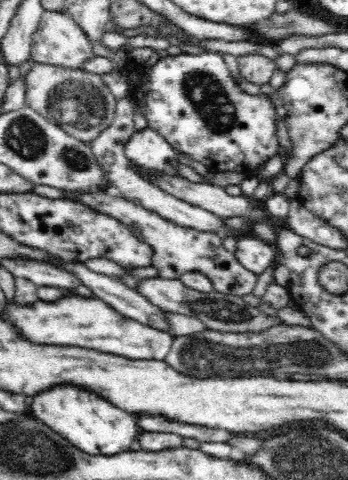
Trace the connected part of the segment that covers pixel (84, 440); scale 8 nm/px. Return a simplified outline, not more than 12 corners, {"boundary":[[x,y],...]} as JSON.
{"boundary":[[75,385],[31,413],[91,455],[129,451],[136,416]]}

